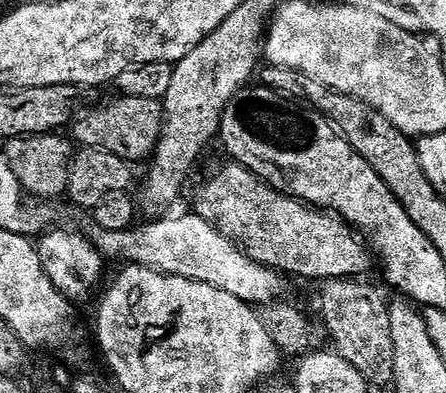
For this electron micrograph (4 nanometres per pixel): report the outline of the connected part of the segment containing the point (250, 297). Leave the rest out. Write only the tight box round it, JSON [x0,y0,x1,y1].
[90,212,286,304]

